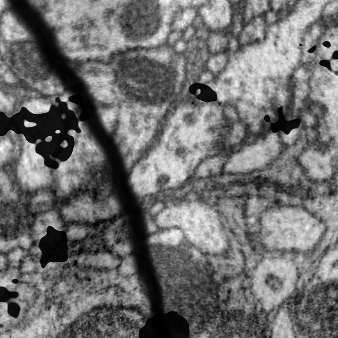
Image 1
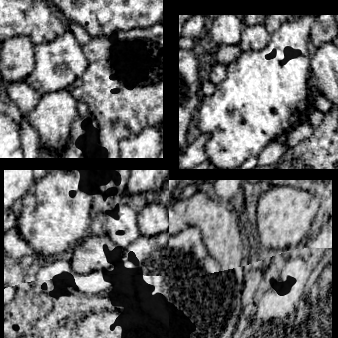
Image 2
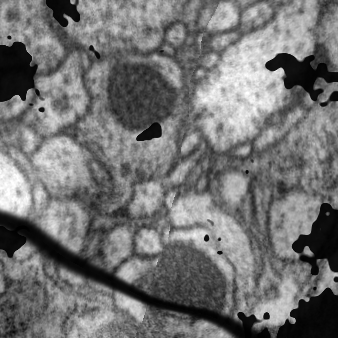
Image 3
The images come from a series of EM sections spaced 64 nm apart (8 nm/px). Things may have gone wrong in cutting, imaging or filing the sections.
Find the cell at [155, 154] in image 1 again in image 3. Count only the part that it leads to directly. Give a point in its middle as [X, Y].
[148, 196]

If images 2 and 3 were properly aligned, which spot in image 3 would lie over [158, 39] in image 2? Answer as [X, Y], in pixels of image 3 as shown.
[159, 70]

